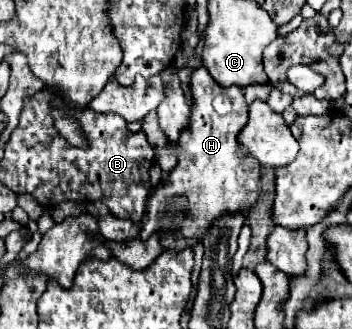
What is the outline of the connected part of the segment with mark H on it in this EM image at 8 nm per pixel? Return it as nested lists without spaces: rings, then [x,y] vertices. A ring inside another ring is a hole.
[[[197,68],[189,78],[189,92],[193,96],[191,106],[191,118],[189,124],[181,130],[179,136],[179,164],[169,174],[169,180],[165,180],[159,188],[153,190],[147,212],[141,228],[141,238],[159,232],[161,242],[165,248],[183,248],[193,246],[195,240],[203,240],[203,234],[207,232],[207,226],[219,216],[223,216],[227,210],[249,210],[261,192],[261,180],[259,180],[259,162],[247,154],[237,142],[237,136],[241,128],[247,124],[247,102],[243,96],[243,90],[239,86],[223,88],[219,86],[211,74],[207,74],[207,68]]]

